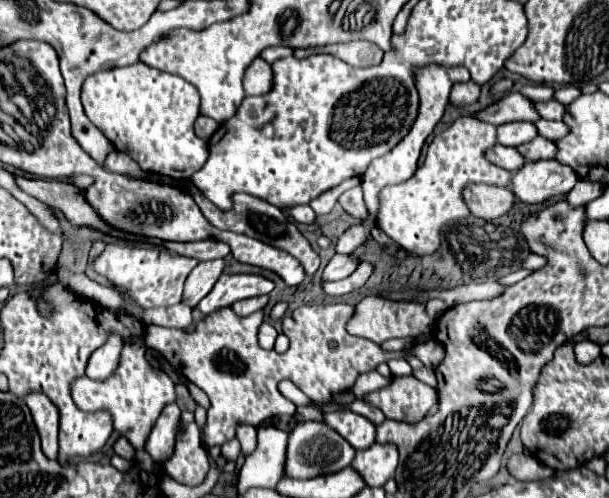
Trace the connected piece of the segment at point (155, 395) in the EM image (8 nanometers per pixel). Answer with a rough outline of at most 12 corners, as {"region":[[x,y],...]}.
{"region":[[126,340],[106,380],[72,382],[84,412],[110,412],[134,446],[136,464],[154,472],[144,446],[174,382],[146,360],[142,340]]}

